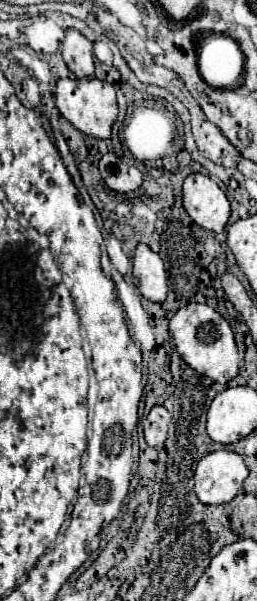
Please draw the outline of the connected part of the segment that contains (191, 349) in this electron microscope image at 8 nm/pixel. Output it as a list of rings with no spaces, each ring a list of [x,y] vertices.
[[[188,304],[180,308],[170,320],[170,336],[174,338],[176,350],[182,360],[196,372],[212,378],[218,384],[228,384],[236,378],[240,368],[240,356],[236,350],[234,334],[230,324],[208,304]]]

